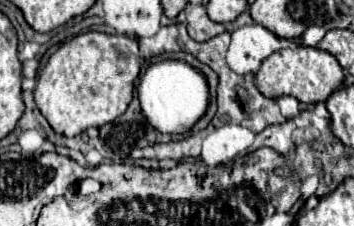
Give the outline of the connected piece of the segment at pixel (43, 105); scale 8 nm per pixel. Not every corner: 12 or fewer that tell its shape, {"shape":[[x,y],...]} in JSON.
{"shape":[[84,32],[38,74],[52,130],[78,136],[126,112],[130,36]]}

